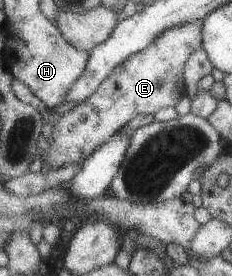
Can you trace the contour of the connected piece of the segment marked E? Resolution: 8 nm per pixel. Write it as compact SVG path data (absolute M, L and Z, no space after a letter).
M204 19L167 28L147 49L132 54L119 64L88 100L64 113L52 129L50 150L44 163L50 170L84 162L111 136L141 114L156 114L166 106L176 106L186 95L185 66L198 49L204 49Z

